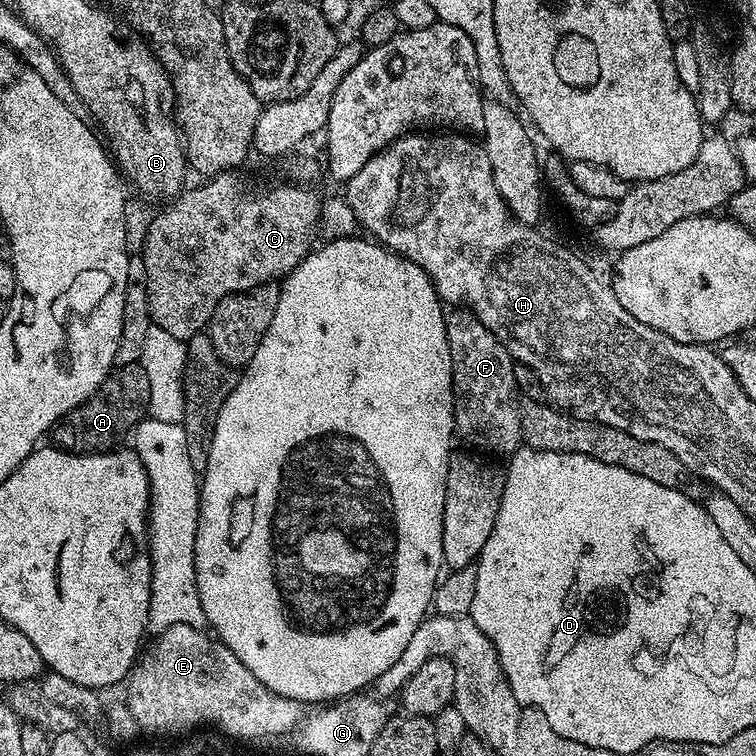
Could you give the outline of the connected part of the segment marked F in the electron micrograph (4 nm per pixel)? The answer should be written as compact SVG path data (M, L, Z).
M460 306L449 311L446 316L446 342L450 346L450 362L452 363L452 403L454 405L454 432L473 449L481 453L493 452L496 456L511 457L522 444L520 431L520 410L518 389L514 378L513 358L501 340L497 340L485 324L478 319L475 312Z

